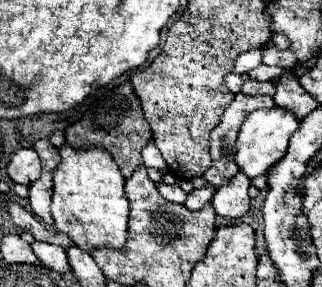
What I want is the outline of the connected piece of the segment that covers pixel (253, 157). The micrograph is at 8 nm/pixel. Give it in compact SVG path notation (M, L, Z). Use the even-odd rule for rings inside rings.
M274 106L274 108L260 108L256 112L250 112L250 116L246 116L246 120L242 122L240 132L238 132L238 142L236 142L238 168L248 178L266 174L268 168L286 154L288 140L298 128L300 128L300 120L296 120L296 116L292 116L292 112L288 112L286 108Z

